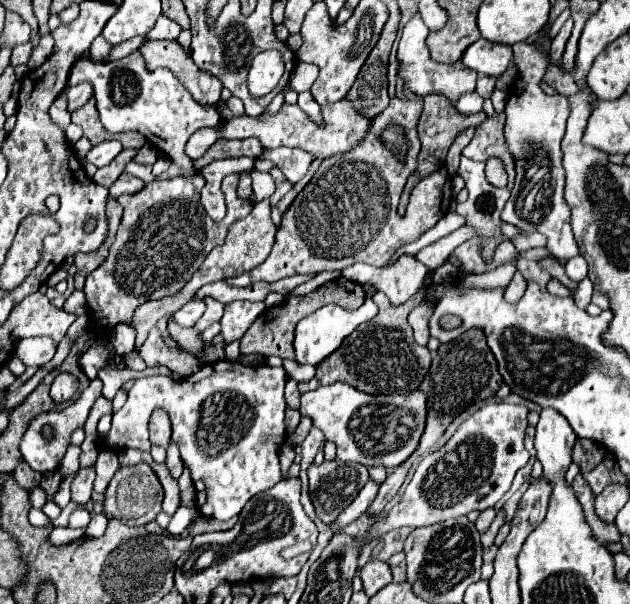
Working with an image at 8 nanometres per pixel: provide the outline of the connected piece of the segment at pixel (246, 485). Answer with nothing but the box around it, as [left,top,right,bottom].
[95,360,287,520]

